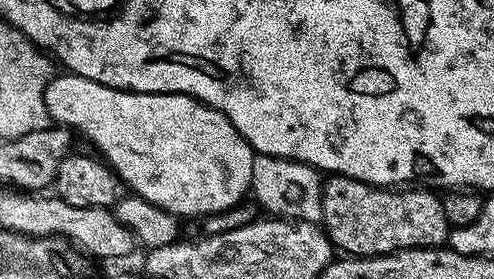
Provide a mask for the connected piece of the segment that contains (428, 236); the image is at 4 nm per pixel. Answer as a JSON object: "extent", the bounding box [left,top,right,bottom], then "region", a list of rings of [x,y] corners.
{"extent":[320,174,451,258],"region":[[[337,174],[327,175],[322,185],[322,219],[320,224],[335,249],[350,258],[383,256],[405,248],[441,248],[447,243],[451,229],[448,218],[444,214],[442,196],[429,187],[377,188],[375,184],[365,184],[356,178]]]}

